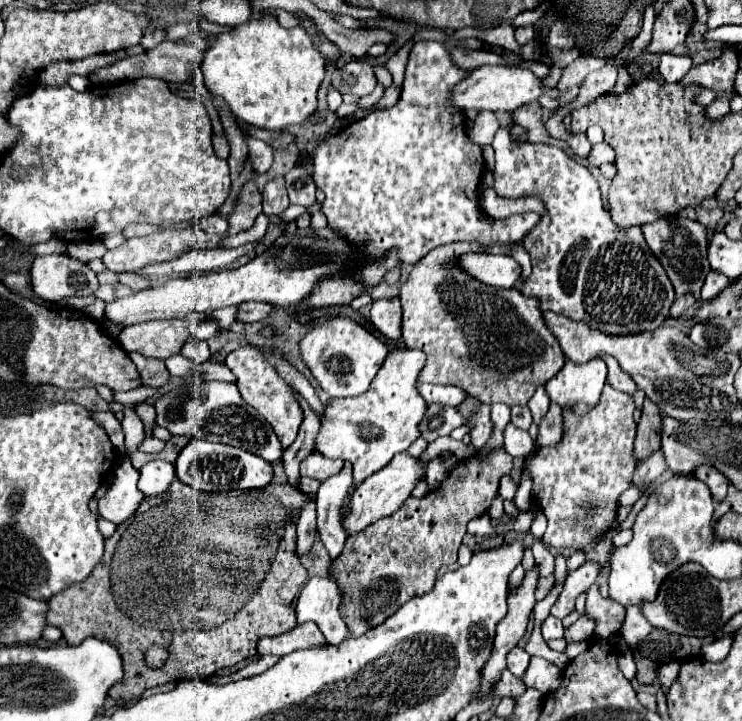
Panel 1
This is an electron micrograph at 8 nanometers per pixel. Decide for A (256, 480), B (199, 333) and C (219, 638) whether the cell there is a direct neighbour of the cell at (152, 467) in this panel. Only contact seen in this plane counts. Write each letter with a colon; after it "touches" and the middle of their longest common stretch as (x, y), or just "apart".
A: touches (174, 470)
B: apart
C: touches (163, 492)

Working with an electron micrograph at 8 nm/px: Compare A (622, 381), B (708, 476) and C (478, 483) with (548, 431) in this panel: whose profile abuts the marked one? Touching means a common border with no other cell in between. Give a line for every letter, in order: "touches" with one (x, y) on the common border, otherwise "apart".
A: apart
B: apart
C: apart

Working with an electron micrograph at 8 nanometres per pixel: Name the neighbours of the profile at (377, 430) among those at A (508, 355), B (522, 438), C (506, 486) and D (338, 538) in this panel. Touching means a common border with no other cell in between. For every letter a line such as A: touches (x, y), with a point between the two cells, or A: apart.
A: touches (423, 353)
B: apart
C: apart
D: touches (347, 488)

